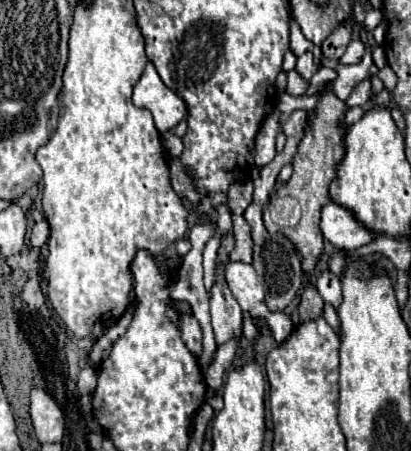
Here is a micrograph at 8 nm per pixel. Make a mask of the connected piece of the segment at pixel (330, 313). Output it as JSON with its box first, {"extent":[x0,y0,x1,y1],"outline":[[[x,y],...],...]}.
{"extent":[324,305,340,337],"outline":[[[326,305],[324,307],[324,319],[328,321],[328,325],[338,333],[338,337],[340,337],[340,319],[338,319],[338,313],[336,313],[336,309],[332,307],[332,305]]]}

